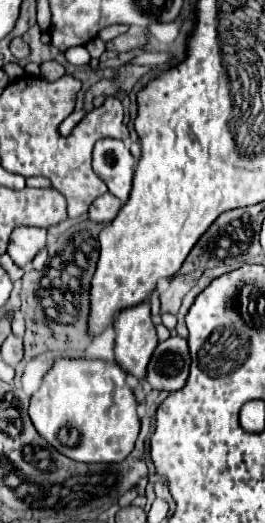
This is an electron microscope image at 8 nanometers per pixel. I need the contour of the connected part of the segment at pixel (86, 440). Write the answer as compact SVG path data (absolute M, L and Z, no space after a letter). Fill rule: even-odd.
M57 360L47 376L41 382L41 388L33 394L29 416L33 420L35 430L63 456L75 462L87 464L107 464L107 462L123 462L139 436L139 416L137 416L137 400L133 390L125 382L123 370L115 362L105 360Z

